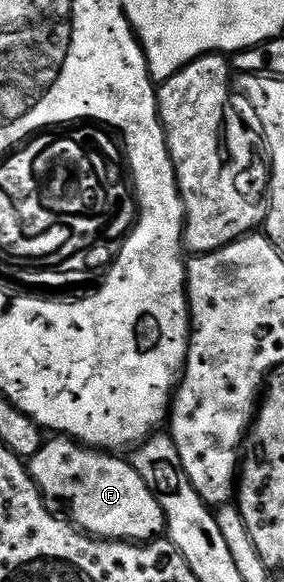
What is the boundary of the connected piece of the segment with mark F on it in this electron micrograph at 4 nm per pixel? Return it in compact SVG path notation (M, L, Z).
M74 438L50 439L42 441L39 452L27 462L33 483L50 512L72 522L82 534L111 542L144 544L166 533L157 495L147 488L129 460L113 452L92 450Z

